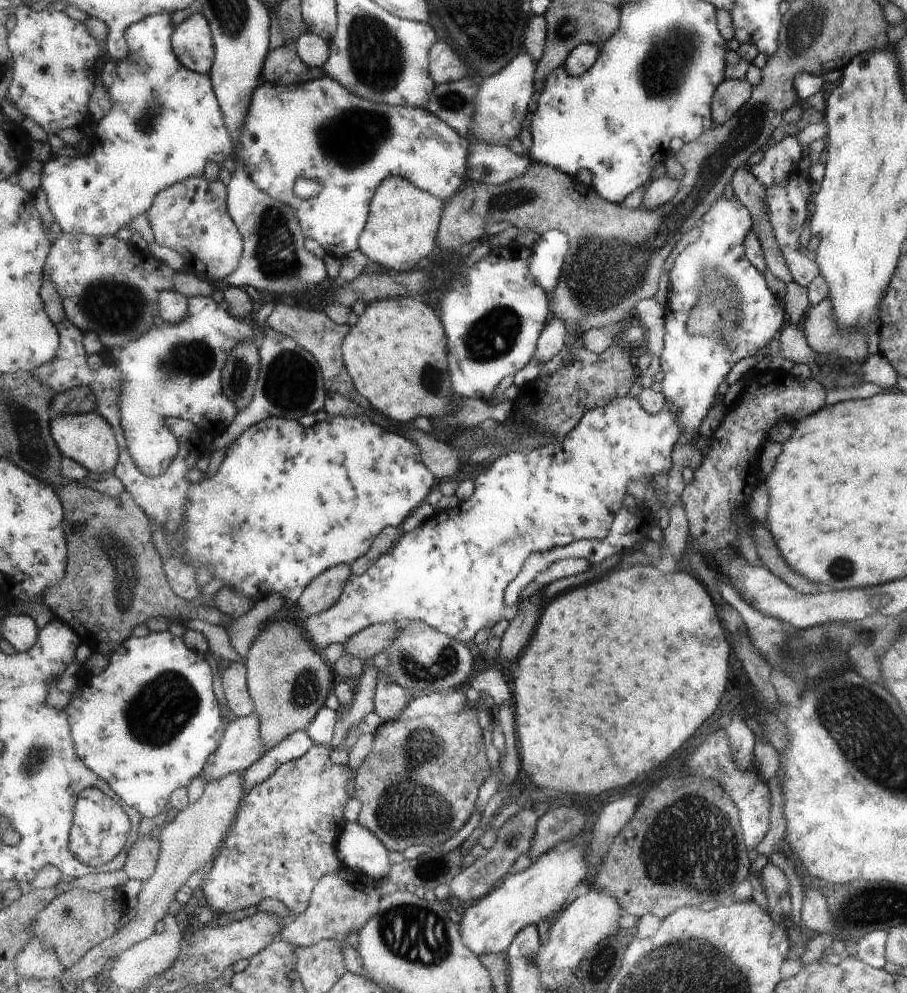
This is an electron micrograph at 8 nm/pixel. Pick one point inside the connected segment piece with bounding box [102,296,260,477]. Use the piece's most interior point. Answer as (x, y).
(175, 370)

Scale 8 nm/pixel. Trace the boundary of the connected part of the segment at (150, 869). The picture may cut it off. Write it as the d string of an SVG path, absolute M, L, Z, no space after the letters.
M141 835L131 847L124 872L129 879L147 882L154 874L161 854L159 838Z

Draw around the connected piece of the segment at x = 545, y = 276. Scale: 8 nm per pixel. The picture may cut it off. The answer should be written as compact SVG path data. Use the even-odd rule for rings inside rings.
M553 229L540 235L538 243L531 250L531 272L549 295L562 278L570 248L570 236L559 229Z

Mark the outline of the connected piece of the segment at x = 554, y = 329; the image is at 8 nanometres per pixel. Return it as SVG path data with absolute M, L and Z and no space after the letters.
M551 314L546 328L538 338L535 358L544 364L553 360L566 348L567 336L569 334L566 322L559 315Z

